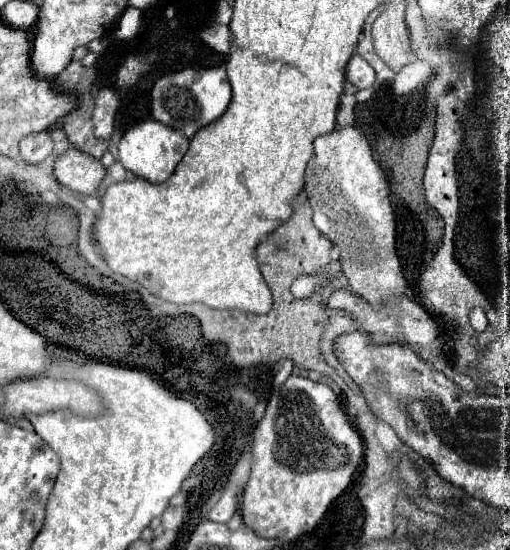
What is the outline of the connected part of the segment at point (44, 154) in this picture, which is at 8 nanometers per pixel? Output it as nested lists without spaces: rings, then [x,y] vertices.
[[[47,131],[43,133],[35,133],[31,137],[25,137],[21,141],[21,147],[19,147],[19,155],[25,163],[41,163],[45,161],[53,151],[53,141],[49,137]]]

